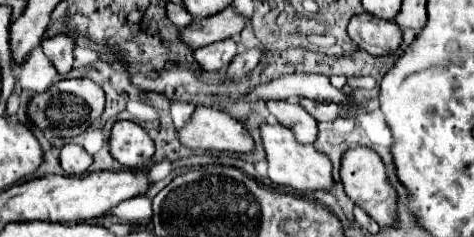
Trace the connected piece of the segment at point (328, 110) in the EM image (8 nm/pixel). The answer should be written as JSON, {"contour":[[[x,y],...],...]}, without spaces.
{"contour":[[[301,100],[301,106],[317,120],[317,122],[333,122],[343,114],[343,106],[341,104],[321,104],[315,100]]]}

